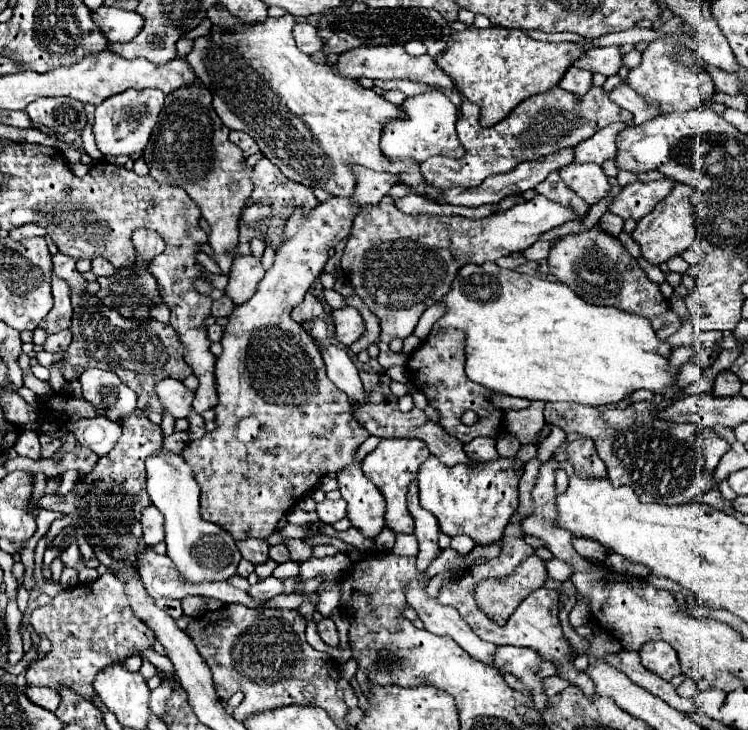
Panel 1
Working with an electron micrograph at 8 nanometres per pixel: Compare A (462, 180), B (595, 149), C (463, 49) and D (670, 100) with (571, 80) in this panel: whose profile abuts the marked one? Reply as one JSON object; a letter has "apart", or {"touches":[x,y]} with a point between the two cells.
{"A":{"touches":[573,92]},"B":"apart","C":{"touches":[563,74]},"D":"apart"}

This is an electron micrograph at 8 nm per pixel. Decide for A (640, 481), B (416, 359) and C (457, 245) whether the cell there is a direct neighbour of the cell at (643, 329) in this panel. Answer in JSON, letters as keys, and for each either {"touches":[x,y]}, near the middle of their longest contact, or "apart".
{"A":{"touches":[572,402]},"B":{"touches":[465,357]},"C":{"touches":[461,268]}}

